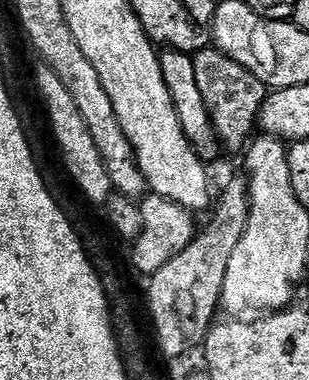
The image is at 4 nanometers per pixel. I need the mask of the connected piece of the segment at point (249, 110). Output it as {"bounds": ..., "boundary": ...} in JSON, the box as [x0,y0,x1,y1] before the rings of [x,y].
{"bounds":[194,46,269,149],"boundary":[[[214,46],[194,53],[194,57],[197,86],[201,86],[201,98],[205,98],[215,133],[226,147],[228,144],[231,148],[242,149],[252,135],[251,127],[256,127],[259,110],[269,91],[267,85]]]}

